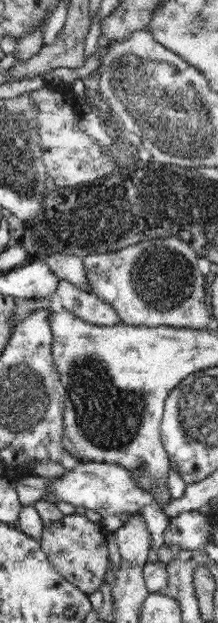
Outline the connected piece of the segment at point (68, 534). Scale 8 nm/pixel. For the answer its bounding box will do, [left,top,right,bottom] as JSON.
[39,511,112,595]

